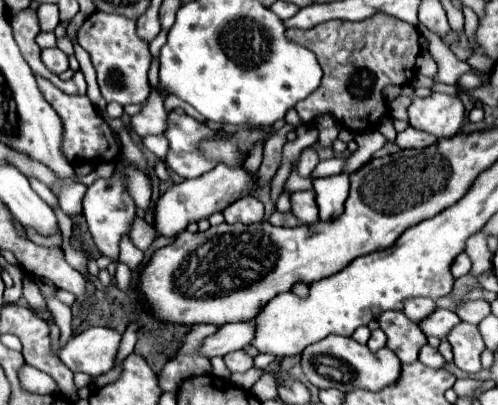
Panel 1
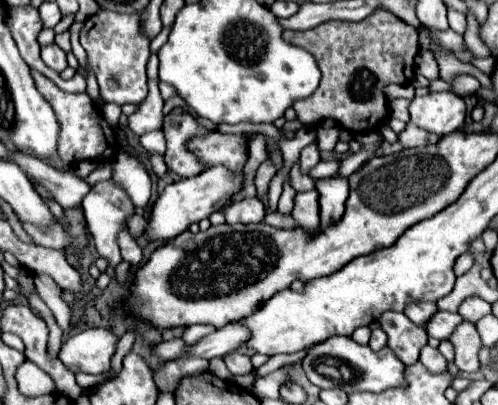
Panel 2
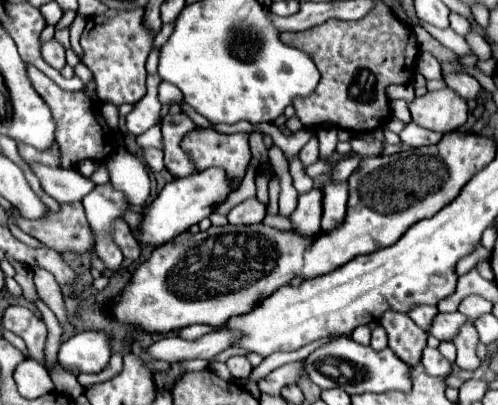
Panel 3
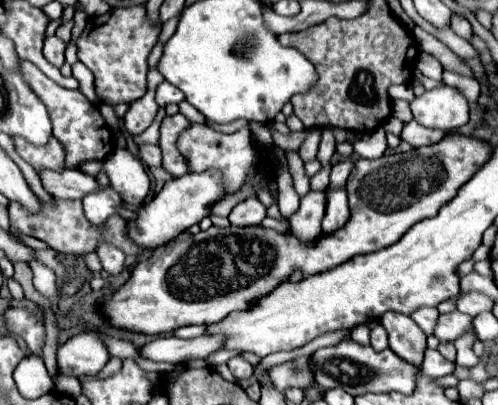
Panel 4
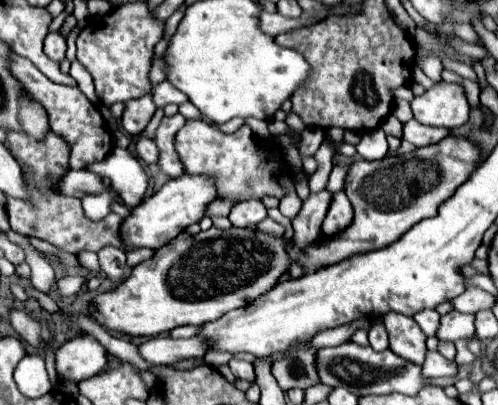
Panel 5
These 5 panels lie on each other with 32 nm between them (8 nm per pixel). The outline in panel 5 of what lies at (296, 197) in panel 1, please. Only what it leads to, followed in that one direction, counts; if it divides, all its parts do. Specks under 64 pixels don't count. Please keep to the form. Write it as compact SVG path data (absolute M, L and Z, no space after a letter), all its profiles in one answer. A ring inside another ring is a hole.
M322 190L318 194L310 194L308 200L302 204L300 214L292 220L294 226L294 244L298 250L306 250L318 236L320 224L330 208L332 194Z

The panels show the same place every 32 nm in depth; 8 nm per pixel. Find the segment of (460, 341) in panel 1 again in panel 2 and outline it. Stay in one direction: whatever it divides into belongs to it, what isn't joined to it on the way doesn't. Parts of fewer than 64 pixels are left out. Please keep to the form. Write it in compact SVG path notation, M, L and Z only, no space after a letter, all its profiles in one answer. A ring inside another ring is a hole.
M462 322L456 332L450 336L450 342L456 348L456 360L454 364L460 370L466 372L476 372L480 368L480 360L478 360L478 350L482 346L478 330L472 322Z

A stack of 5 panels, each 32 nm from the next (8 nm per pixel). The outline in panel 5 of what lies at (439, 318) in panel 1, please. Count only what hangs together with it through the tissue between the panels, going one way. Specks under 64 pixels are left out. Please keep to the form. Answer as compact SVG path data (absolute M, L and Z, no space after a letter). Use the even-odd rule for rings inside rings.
M458 310L448 312L440 320L440 328L436 334L440 340L456 342L456 340L470 340L476 338L476 328L474 328L474 314L462 314Z

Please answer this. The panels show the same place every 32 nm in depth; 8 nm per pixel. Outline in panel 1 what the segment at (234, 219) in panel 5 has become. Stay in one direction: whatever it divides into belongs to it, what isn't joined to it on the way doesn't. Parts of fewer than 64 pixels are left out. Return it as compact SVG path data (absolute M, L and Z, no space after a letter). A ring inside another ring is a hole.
M244 196L238 202L230 204L224 212L224 218L228 224L252 224L252 222L262 222L264 220L264 206L258 198L254 196Z

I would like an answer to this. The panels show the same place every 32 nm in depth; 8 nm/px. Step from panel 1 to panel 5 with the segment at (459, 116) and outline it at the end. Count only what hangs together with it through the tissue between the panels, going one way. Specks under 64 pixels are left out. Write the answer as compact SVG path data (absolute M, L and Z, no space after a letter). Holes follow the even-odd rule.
M438 82L422 96L412 100L414 118L426 126L444 126L448 130L468 122L468 100L460 84Z

